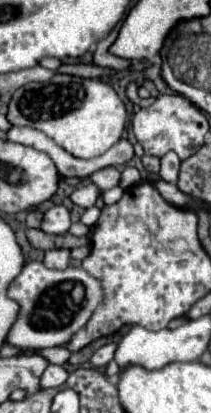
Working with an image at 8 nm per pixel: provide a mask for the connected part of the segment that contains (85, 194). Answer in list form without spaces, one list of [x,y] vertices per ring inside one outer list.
[[[88,183],[88,185],[82,185],[80,189],[76,189],[76,191],[70,195],[70,199],[72,199],[74,205],[80,205],[80,207],[88,209],[88,207],[94,207],[98,195],[100,195],[98,187],[96,187],[94,183]]]

